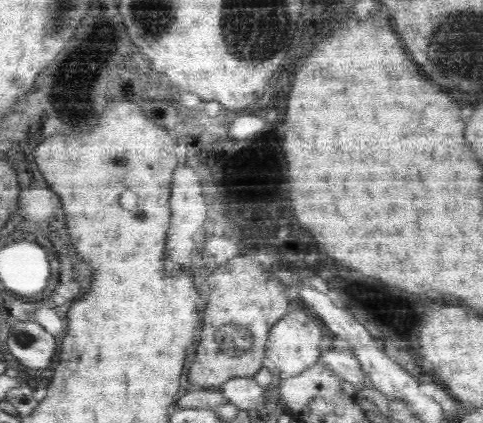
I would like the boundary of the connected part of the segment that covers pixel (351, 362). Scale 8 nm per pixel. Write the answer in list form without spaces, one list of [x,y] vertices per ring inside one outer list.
[[[332,347],[322,352],[318,363],[324,363],[340,379],[349,381],[357,389],[362,389],[364,386],[375,389],[352,353],[335,350]]]

